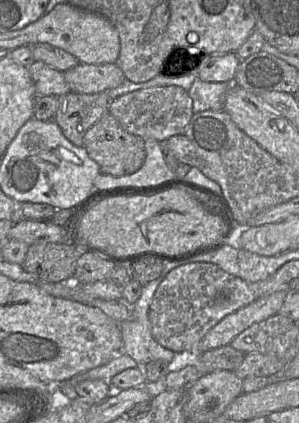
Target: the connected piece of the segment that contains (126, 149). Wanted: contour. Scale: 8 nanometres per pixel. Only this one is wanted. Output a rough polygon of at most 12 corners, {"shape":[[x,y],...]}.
{"shape":[[110,113],[84,135],[83,147],[114,177],[138,171],[143,138]]}

